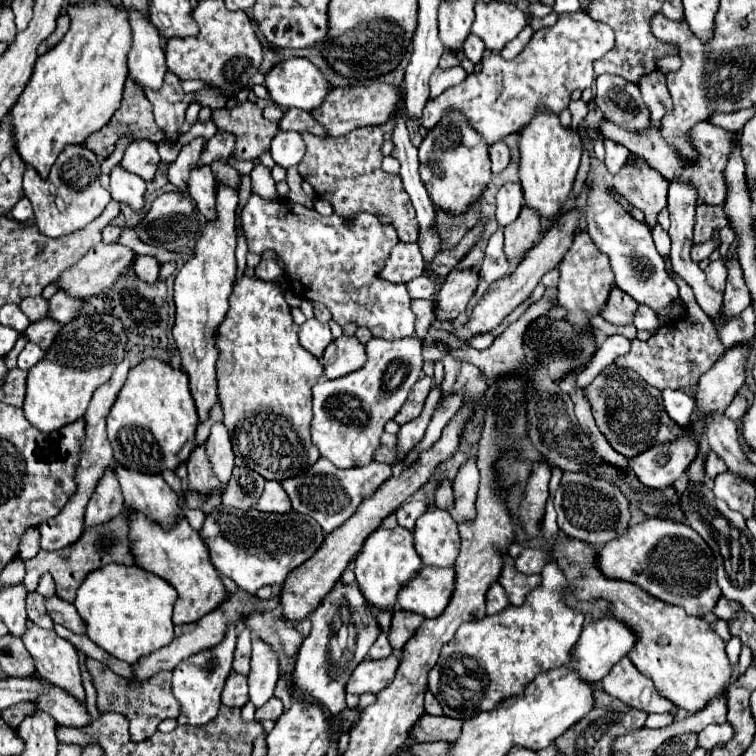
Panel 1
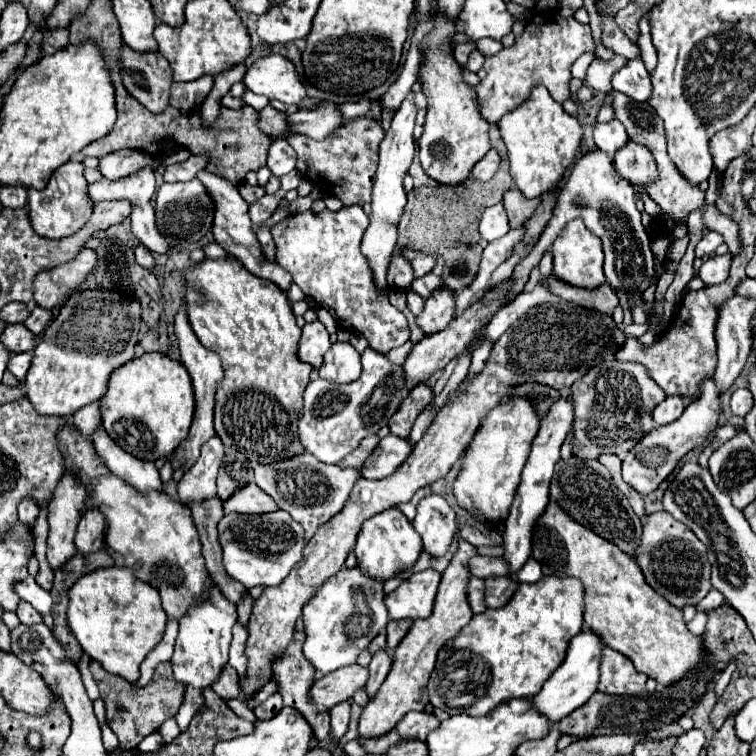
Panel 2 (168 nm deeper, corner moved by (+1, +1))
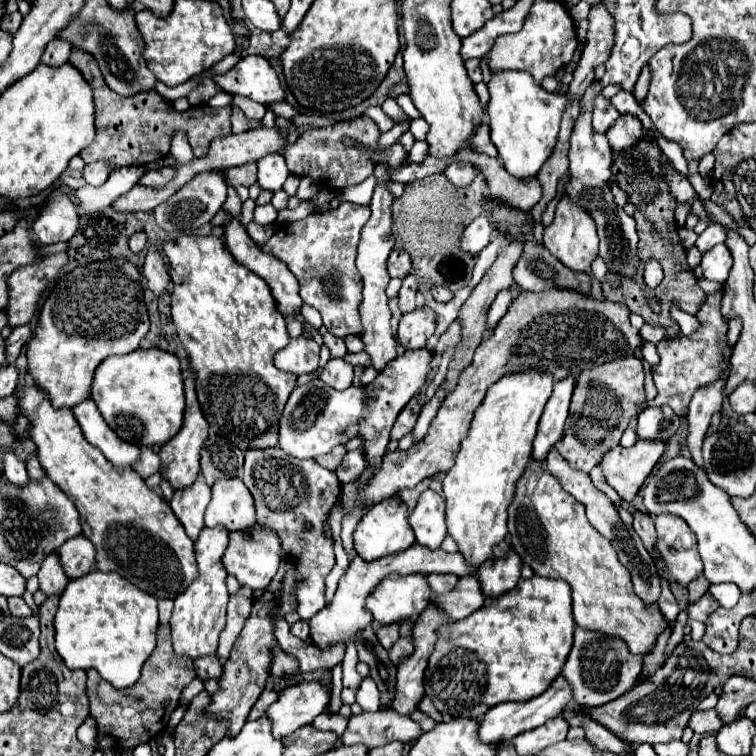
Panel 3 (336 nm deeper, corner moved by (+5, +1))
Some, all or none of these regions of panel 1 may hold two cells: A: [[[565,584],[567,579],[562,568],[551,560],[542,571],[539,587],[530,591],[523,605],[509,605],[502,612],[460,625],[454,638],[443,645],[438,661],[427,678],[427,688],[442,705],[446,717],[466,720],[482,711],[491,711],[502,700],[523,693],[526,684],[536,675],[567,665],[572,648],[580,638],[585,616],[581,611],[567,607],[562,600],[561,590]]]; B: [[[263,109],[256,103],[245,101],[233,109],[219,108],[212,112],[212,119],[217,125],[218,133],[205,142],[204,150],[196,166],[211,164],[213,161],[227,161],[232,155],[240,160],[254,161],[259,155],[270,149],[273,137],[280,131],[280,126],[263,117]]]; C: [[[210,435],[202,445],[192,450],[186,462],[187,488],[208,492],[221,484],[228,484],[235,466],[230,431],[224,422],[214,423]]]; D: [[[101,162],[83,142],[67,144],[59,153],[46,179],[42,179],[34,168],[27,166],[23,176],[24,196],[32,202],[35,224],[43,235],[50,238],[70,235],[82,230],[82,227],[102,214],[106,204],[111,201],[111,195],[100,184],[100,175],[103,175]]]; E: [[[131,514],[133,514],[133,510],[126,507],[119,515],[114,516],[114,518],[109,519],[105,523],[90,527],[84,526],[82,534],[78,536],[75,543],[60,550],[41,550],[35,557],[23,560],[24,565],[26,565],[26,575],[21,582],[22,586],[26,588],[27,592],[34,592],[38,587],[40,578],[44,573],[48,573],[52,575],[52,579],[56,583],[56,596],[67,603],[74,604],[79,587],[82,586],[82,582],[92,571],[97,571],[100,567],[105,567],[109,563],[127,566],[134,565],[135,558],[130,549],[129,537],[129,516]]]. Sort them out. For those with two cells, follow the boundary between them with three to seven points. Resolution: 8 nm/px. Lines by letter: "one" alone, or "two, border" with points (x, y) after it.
A: one
B: two, border (218, 130), (228, 131), (234, 137), (233, 154)
C: two, border (205, 443), (206, 457), (221, 483)
D: one
E: one

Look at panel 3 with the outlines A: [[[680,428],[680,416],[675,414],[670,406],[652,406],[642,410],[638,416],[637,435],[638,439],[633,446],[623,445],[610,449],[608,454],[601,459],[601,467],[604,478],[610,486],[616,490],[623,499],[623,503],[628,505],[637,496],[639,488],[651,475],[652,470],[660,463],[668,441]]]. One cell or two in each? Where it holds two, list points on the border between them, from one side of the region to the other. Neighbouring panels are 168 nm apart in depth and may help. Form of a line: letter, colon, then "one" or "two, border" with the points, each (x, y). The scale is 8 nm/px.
A: two, border (639, 438), (664, 439), (667, 441)

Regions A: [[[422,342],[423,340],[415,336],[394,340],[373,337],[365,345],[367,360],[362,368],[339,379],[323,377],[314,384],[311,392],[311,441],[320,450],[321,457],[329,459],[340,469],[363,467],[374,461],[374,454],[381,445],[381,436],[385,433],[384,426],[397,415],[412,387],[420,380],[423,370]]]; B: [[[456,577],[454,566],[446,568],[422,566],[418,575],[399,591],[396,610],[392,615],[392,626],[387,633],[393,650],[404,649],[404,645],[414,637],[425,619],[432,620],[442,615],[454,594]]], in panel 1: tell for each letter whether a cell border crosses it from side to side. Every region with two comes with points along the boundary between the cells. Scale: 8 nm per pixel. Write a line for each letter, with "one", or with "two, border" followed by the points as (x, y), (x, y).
A: one
B: two, border (396, 609), (410, 610), (421, 614), (425, 618)

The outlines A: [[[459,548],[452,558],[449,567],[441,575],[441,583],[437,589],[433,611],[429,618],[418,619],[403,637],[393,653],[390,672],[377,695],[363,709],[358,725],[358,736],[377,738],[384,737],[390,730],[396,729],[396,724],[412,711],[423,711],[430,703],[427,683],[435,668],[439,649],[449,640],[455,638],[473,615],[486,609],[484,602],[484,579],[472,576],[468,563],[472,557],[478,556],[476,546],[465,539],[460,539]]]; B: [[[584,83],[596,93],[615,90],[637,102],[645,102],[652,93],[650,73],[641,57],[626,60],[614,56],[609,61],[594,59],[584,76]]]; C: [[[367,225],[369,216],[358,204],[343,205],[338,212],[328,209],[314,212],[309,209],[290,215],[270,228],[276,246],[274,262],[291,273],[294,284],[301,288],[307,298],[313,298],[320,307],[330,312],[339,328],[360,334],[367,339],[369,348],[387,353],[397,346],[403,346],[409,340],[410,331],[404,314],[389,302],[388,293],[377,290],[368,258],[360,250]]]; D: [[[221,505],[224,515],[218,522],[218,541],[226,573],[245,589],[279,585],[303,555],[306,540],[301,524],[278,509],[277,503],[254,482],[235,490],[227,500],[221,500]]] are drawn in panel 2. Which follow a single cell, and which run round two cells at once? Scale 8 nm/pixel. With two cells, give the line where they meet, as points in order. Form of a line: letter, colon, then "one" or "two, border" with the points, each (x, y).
A: two, border (472, 576), (467, 580), (467, 601), (474, 614)
B: two, border (626, 60), (610, 77), (610, 87), (612, 89)
C: one
D: two, border (278, 509), (265, 513), (230, 512), (224, 515)

